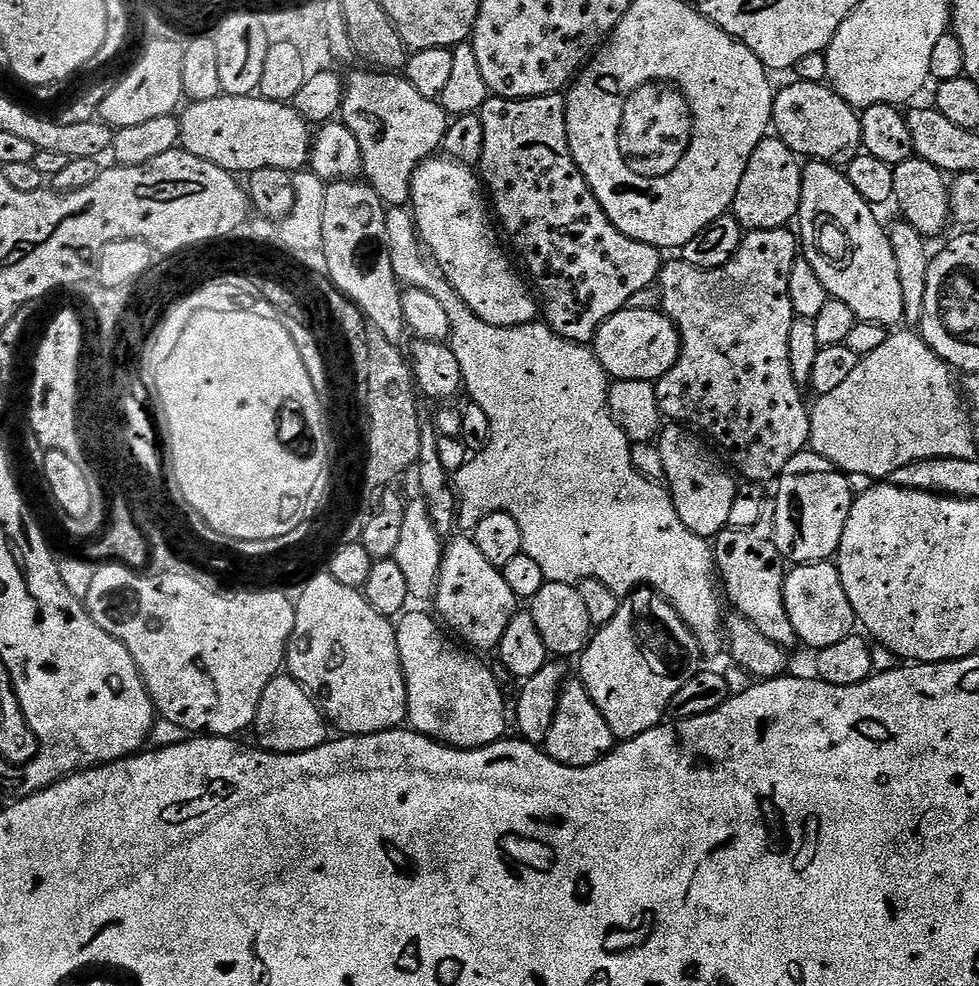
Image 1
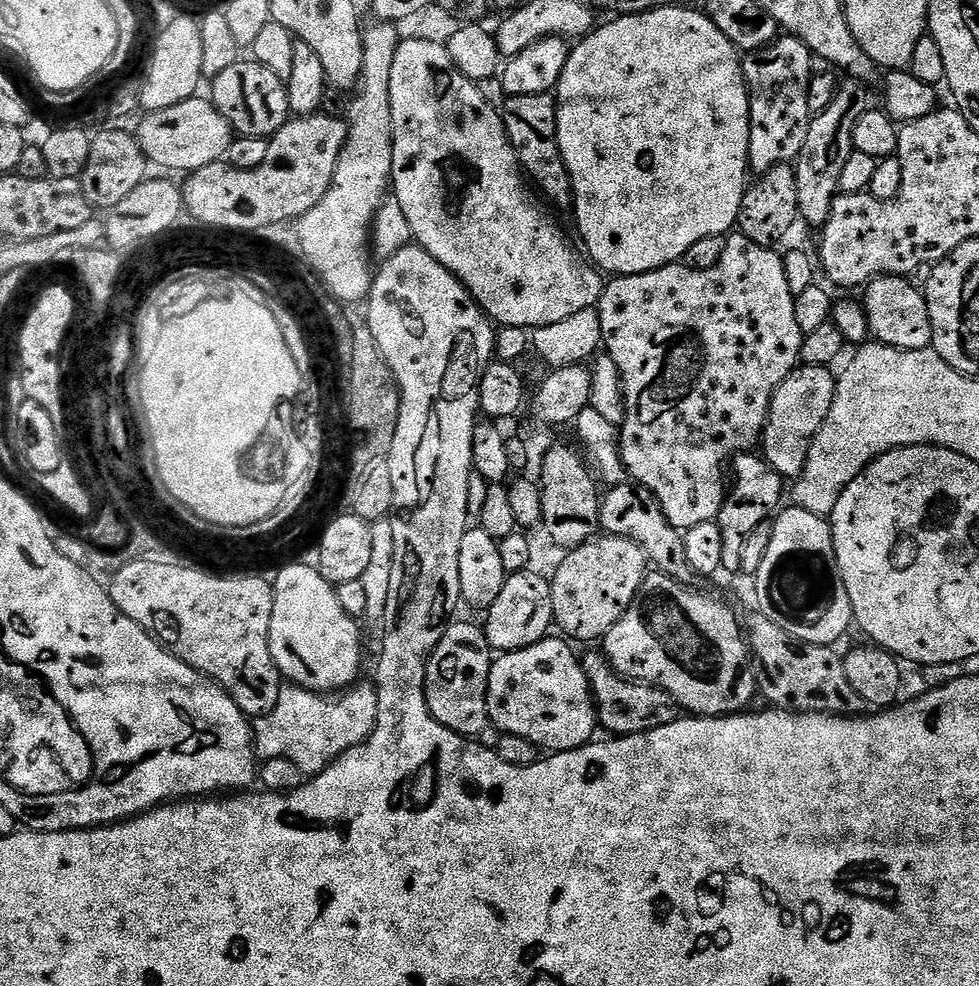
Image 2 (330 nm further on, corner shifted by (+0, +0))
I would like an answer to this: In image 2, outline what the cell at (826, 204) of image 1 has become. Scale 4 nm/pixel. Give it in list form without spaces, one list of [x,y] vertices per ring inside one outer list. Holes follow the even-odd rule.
[[[878,276],[869,280],[863,289],[862,303],[868,319],[869,333],[879,343],[889,344],[891,348],[922,350],[932,342],[932,327],[928,302],[923,291],[920,292],[903,276]]]

